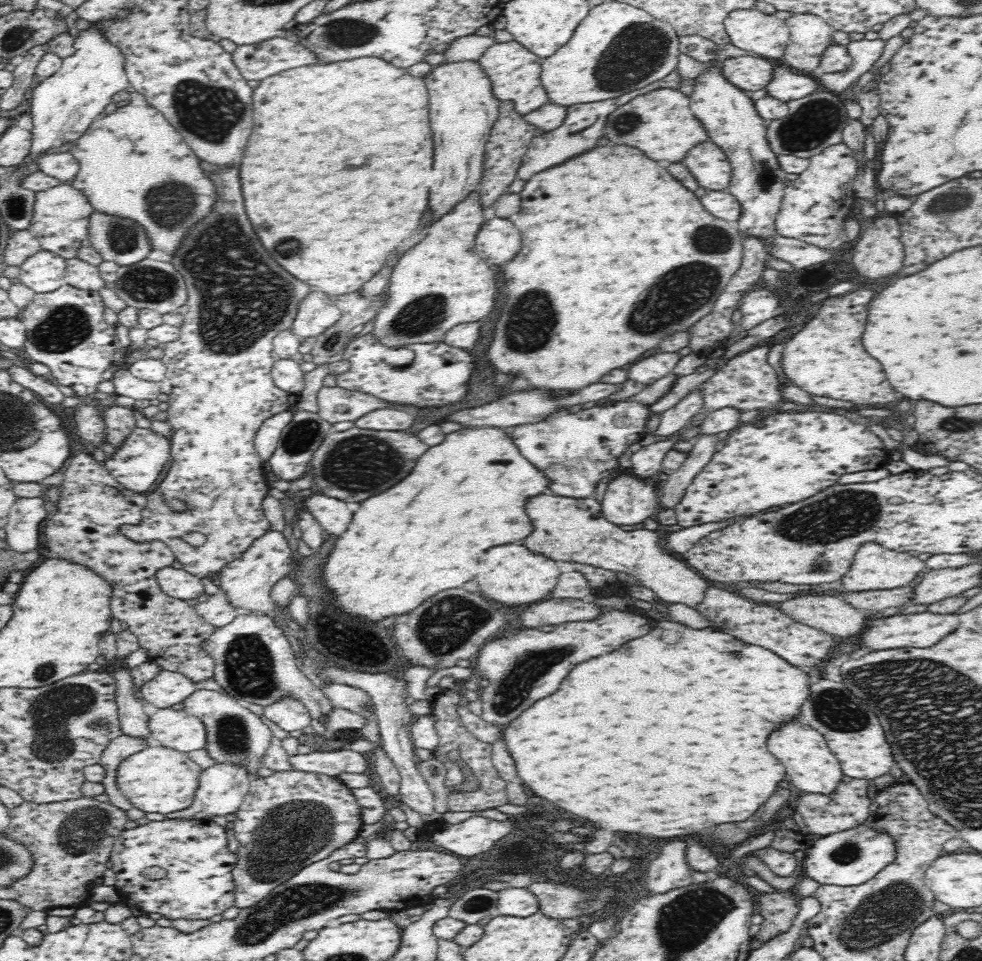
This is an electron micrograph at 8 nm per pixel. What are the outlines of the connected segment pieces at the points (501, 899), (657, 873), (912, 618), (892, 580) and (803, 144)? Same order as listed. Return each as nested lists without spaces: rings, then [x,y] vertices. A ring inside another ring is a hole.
[[[506,888],[498,894],[499,915],[528,917],[538,913],[538,899],[527,888]]]
[[[668,842],[660,856],[651,862],[650,873],[646,874],[646,887],[650,895],[661,894],[693,883],[693,872],[686,861],[686,842]]]
[[[922,612],[922,614],[885,616],[884,620],[880,620],[876,626],[870,626],[870,628],[866,628],[862,632],[860,644],[868,652],[890,650],[890,648],[926,648],[926,646],[934,646],[936,642],[940,642],[946,634],[950,634],[954,630],[956,624],[958,624],[958,616],[956,614]]]
[[[864,542],[854,556],[854,560],[850,564],[850,568],[840,578],[843,590],[851,590],[854,592],[868,590],[884,590],[894,589],[906,586],[908,582],[912,582],[920,572],[926,572],[926,565],[923,560],[912,556],[908,552],[898,552],[890,550],[877,542]]]
[[[816,91],[804,98],[790,100],[785,117],[767,122],[767,139],[777,155],[807,158],[822,152],[823,148],[843,142],[842,130],[848,122],[844,100],[837,93]]]

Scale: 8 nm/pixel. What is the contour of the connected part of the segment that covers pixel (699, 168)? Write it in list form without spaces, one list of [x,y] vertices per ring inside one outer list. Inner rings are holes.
[[[711,140],[688,151],[684,164],[708,191],[726,190],[731,181],[731,165],[726,153]]]

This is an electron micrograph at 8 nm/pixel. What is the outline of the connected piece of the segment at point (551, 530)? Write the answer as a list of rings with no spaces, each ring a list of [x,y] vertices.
[[[539,494],[528,501],[528,512],[534,532],[525,538],[525,545],[534,552],[545,554],[552,560],[567,560],[590,564],[606,570],[632,574],[654,591],[658,600],[671,604],[686,604],[695,608],[703,601],[712,584],[695,569],[666,553],[658,540],[662,538],[656,530],[636,528],[632,531],[620,529],[606,520],[602,504],[593,498],[567,498]]]

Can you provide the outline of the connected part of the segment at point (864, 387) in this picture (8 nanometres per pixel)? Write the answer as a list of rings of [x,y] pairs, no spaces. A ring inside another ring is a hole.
[[[858,290],[838,298],[828,298],[818,314],[796,332],[782,352],[782,368],[786,376],[802,390],[814,396],[828,396],[854,404],[888,404],[898,392],[888,384],[882,366],[862,346],[862,334],[868,316],[872,290]]]

